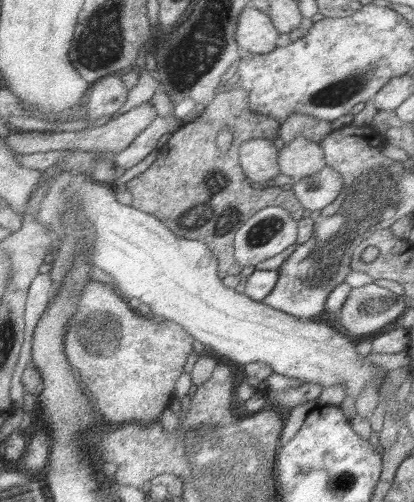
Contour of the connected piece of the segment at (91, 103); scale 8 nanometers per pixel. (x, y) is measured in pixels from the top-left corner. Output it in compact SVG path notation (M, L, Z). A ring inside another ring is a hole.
M112 73L96 79L84 97L84 103L88 107L86 119L114 115L126 103L128 93L130 91L126 91L120 73Z

